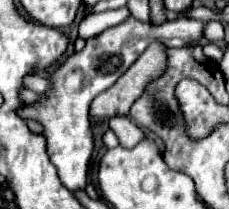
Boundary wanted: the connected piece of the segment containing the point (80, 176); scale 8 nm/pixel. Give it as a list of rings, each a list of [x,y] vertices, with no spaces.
[[[128,16],[118,26],[112,26],[102,34],[90,38],[82,52],[74,52],[52,70],[54,90],[40,96],[36,104],[26,104],[20,110],[20,116],[26,120],[34,118],[44,124],[50,160],[58,168],[60,180],[70,192],[84,190],[88,184],[88,166],[94,152],[94,138],[88,120],[90,102],[100,92],[110,88],[136,62],[136,58],[148,48],[148,44],[159,40],[172,48],[196,45],[197,40],[204,36],[204,27],[204,22],[195,19],[167,20],[161,25],[154,25]]]

